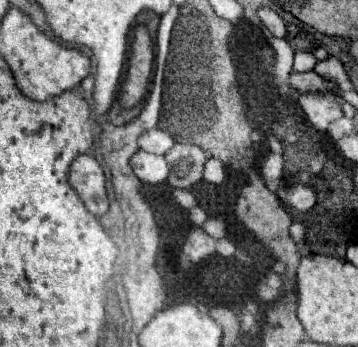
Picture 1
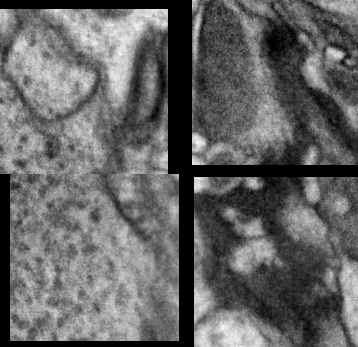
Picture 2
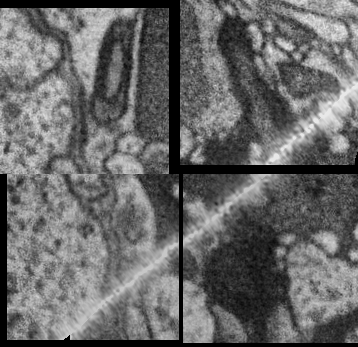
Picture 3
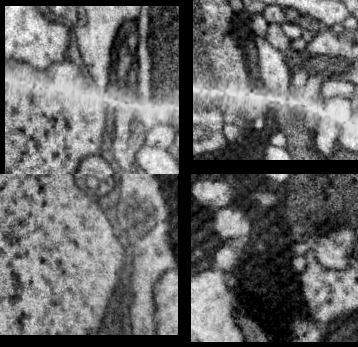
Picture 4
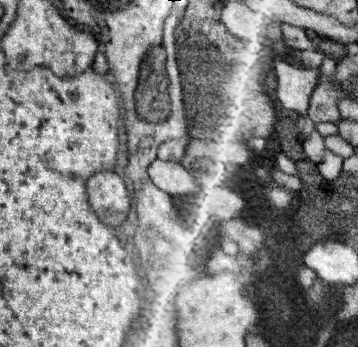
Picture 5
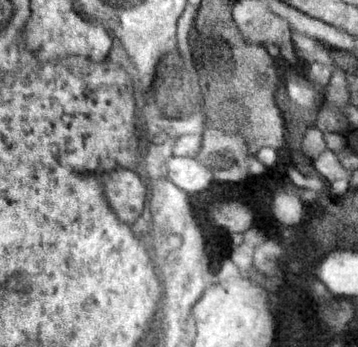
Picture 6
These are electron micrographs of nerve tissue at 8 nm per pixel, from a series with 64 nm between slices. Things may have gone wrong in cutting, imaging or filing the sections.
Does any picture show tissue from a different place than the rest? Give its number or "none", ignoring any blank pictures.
none

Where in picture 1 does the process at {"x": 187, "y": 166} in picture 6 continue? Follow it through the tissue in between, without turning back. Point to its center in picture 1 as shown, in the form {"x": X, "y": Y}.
{"x": 152, "y": 169}

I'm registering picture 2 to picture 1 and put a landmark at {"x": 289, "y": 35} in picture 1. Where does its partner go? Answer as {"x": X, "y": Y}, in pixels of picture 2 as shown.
{"x": 318, "y": 29}

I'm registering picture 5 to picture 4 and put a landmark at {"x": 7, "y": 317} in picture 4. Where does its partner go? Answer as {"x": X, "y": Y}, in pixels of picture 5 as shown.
{"x": 18, "y": 346}

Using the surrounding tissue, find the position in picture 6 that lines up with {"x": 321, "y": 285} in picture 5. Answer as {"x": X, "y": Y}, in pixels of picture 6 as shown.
{"x": 331, "y": 297}

